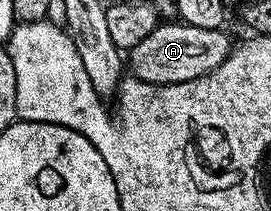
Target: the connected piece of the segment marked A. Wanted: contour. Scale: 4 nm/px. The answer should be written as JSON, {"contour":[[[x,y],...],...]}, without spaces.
{"contour":[[[184,22],[176,23],[177,24],[158,23],[157,28],[151,30],[151,34],[147,34],[147,38],[143,38],[143,42],[139,42],[139,46],[128,49],[127,68],[137,79],[147,82],[148,84],[191,82],[195,78],[206,76],[208,72],[213,72],[229,57],[231,43],[229,44],[228,31],[219,28],[215,30],[203,30],[199,26],[191,26]]]}

